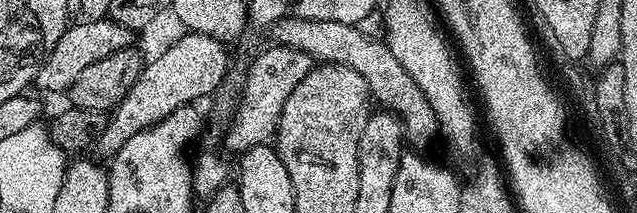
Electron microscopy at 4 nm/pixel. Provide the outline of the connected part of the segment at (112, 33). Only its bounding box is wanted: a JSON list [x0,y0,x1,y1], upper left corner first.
[34,17,132,94]

